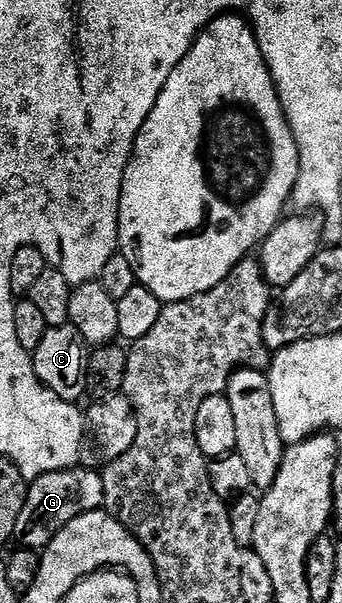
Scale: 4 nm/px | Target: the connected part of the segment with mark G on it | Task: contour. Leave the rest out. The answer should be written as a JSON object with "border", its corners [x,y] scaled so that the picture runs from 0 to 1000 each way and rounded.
{"border":[[[213,774],[123,788],[82,808],[76,841],[53,861],[47,891],[73,910],[126,912],[228,854],[295,842],[304,836],[304,793],[278,778]]]}

